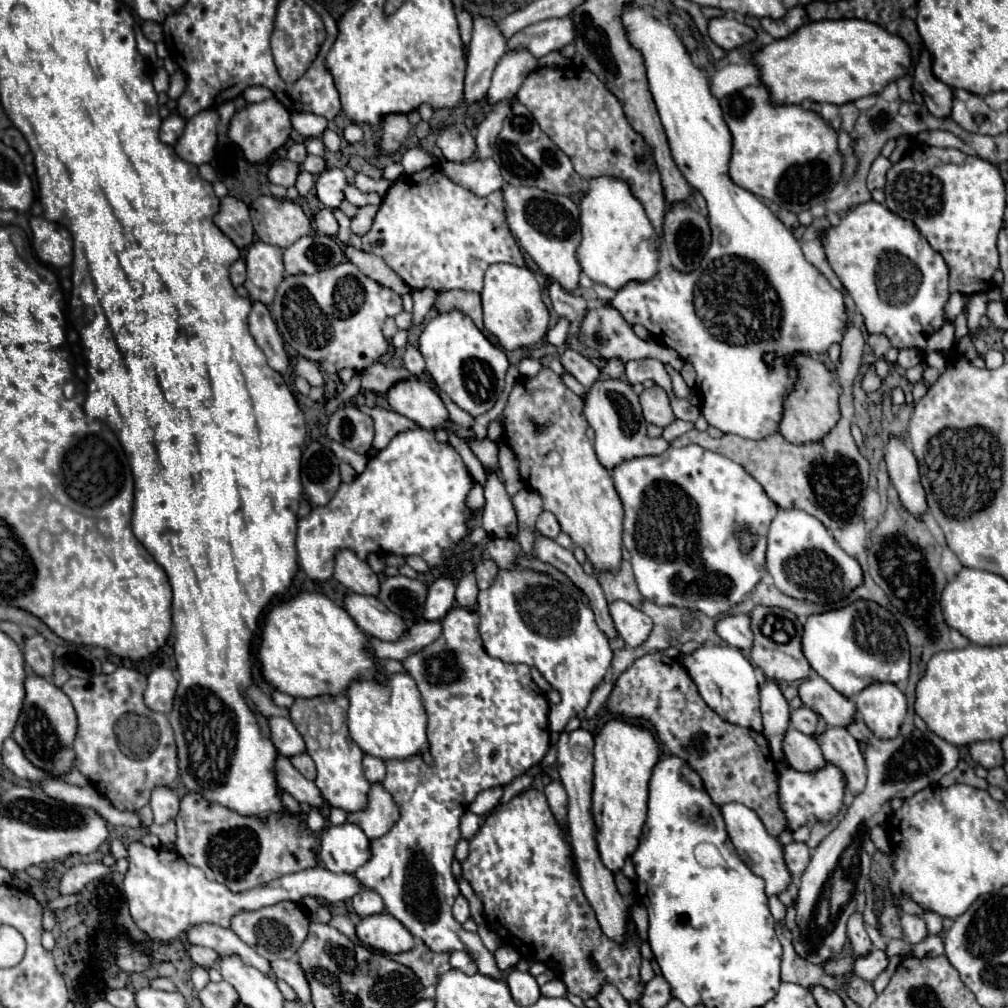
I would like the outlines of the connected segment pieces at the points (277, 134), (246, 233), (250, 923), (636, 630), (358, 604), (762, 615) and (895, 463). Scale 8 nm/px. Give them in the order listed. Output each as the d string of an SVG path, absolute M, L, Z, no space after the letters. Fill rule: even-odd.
M268 98L258 104L248 104L244 110L236 112L230 122L228 136L232 142L236 142L242 148L246 160L264 162L276 148L286 144L290 130L292 130L290 112L284 106L280 106L280 102L276 102L276 98Z
M224 196L220 200L220 210L214 216L214 224L238 246L246 248L254 242L254 232L252 232L252 222L248 214L248 206L234 198L234 196Z
M278 902L274 906L264 906L254 912L248 912L248 910L236 912L232 916L230 928L236 932L236 936L242 942L252 946L260 956L264 956L266 960L278 960L278 958L292 958L296 954L300 942L304 942L308 934L308 922L310 922L310 916L308 912L302 910L300 904Z
M614 600L608 604L608 608L614 620L616 632L624 638L626 646L636 648L648 638L652 630L652 618L648 618L648 614L644 614L642 610L634 608L624 600Z
M346 592L344 608L368 636L392 642L406 630L404 620L398 614L392 614L376 596Z
M756 606L750 612L750 628L754 632L754 644L748 652L752 666L762 668L764 674L772 680L794 682L794 680L800 680L800 678L808 678L810 664L800 650L802 622L796 618L796 614L792 614L790 610L782 610L782 608Z
M890 436L886 442L884 460L888 466L890 482L896 488L906 510L912 510L912 514L924 514L926 496L924 496L924 488L920 484L918 462L916 462L912 448L902 438Z

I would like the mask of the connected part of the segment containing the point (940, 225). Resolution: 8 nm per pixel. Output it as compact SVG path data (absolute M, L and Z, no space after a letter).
M916 146L888 170L886 206L910 220L948 264L948 292L986 292L998 268L996 236L1004 216L1004 182L996 166L954 148Z

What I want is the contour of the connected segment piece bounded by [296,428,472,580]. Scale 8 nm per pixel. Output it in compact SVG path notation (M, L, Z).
M422 428L400 432L384 450L378 452L378 456L368 460L368 466L360 476L356 476L350 484L342 482L326 506L314 508L298 522L298 564L312 580L328 580L334 570L334 554L340 548L350 548L360 558L366 558L370 552L390 552L398 556L416 554L430 566L442 566L442 552L460 544L468 534L468 522L472 516L464 500L470 488L472 480L468 470L460 454L450 444L438 442L428 430Z

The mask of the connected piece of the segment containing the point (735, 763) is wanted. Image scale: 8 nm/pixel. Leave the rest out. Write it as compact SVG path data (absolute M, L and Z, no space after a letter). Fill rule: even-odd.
M644 654L624 670L606 700L606 710L624 718L642 718L652 724L658 740L670 756L682 758L694 772L700 774L704 790L716 806L740 802L754 810L768 834L778 836L784 828L784 816L778 806L776 768L768 740L754 730L722 720L698 694L678 658L664 654Z

